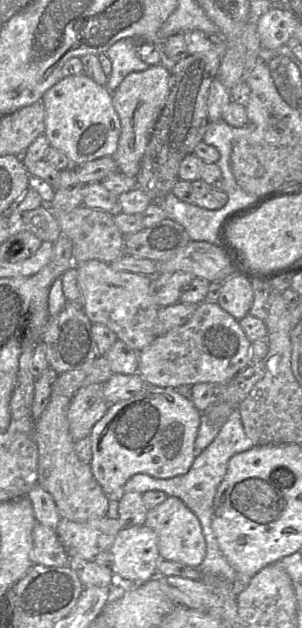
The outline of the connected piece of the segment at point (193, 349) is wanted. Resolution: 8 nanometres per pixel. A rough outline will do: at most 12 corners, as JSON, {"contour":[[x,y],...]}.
{"contour":[[205,300],[139,352],[147,384],[224,386],[249,365],[239,320]]}

